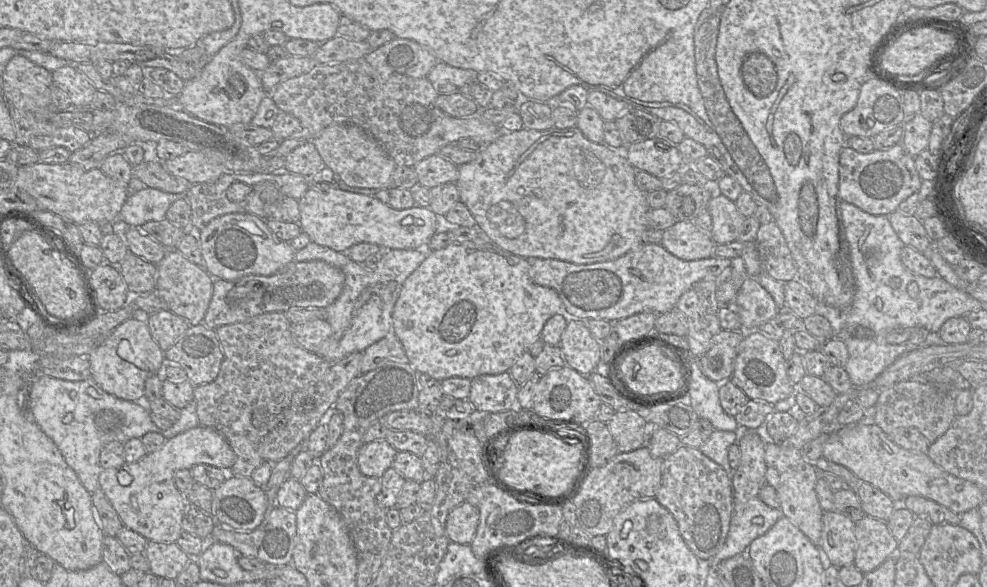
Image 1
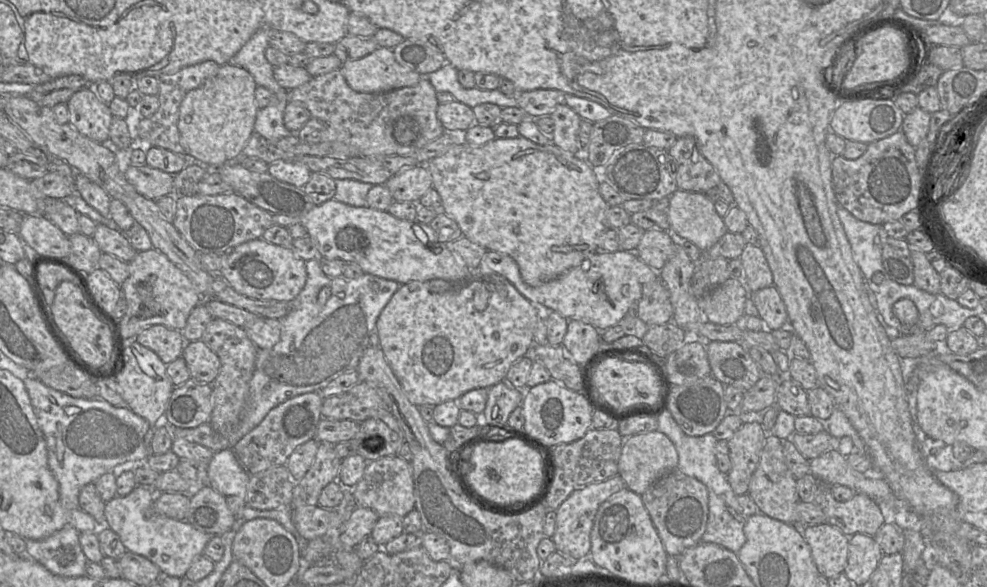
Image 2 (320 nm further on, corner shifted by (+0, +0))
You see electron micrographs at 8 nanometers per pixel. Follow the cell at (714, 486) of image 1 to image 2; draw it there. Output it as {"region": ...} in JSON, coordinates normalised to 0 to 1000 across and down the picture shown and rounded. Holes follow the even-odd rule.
{"region":[[[684,799],[669,813],[649,847],[678,947],[688,949],[695,935],[711,922],[718,879],[718,842],[716,830],[710,819]]]}

